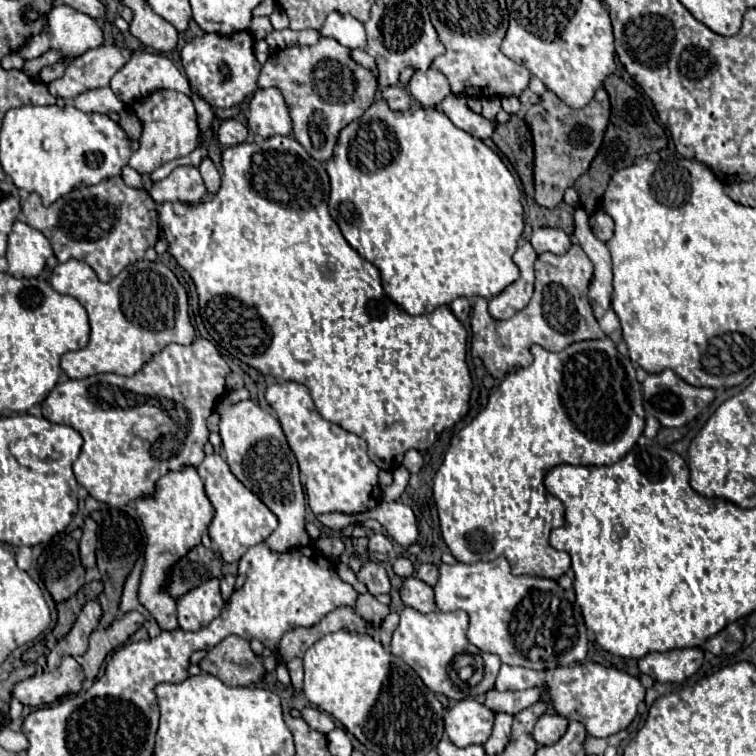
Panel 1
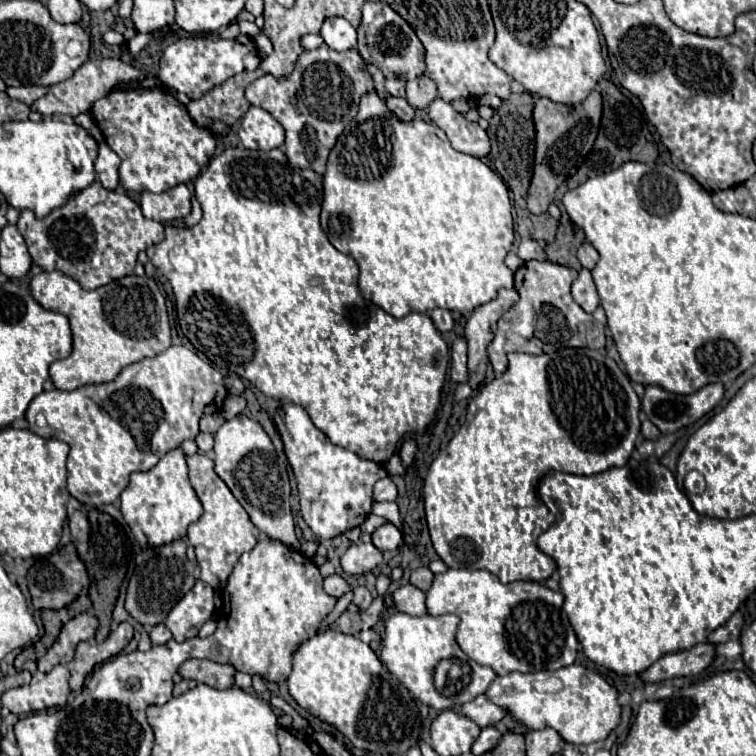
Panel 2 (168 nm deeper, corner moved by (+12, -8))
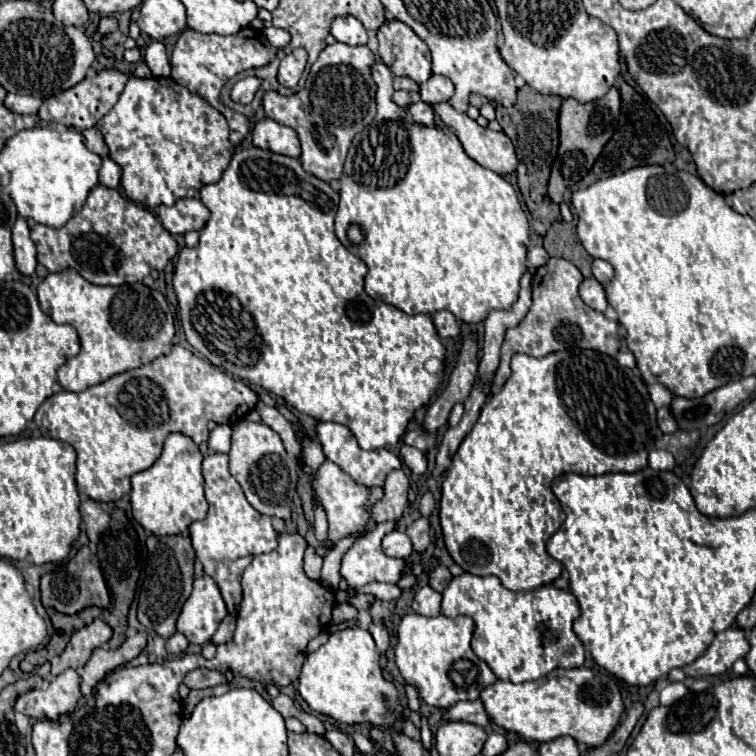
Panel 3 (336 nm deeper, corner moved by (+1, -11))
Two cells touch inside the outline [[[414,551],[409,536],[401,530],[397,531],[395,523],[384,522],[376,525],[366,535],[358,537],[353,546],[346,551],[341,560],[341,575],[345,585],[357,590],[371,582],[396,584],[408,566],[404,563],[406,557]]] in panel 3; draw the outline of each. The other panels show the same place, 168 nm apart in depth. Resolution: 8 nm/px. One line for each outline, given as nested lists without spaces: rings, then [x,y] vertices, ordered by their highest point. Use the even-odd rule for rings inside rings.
[[[384,522],[376,525],[373,530],[366,531],[366,535],[358,537],[353,546],[346,551],[341,560],[341,575],[345,585],[357,590],[371,582],[396,584],[408,566],[403,559],[389,557],[382,549],[382,542],[385,535],[395,527],[395,523]]]
[[[396,527],[385,535],[382,542],[382,549],[387,556],[403,560],[409,557],[411,552],[414,551],[409,536],[403,530],[397,531]]]

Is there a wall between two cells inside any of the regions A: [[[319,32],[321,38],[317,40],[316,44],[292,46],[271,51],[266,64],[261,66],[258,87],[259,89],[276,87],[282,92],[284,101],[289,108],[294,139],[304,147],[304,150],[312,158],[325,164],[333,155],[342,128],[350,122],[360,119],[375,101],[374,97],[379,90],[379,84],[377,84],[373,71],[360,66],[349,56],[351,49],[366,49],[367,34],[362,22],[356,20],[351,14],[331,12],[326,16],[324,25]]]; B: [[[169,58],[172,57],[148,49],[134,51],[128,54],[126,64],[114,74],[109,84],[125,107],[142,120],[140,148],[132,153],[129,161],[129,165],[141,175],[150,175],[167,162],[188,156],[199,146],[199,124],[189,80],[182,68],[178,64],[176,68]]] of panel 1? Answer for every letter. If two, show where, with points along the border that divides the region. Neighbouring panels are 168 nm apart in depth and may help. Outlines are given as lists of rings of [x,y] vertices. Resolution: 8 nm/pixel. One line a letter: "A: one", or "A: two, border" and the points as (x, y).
A: two, border (321, 37), (326, 36), (336, 39), (350, 49)
B: two, border (190, 96), (176, 89), (157, 89), (135, 99), (126, 107)

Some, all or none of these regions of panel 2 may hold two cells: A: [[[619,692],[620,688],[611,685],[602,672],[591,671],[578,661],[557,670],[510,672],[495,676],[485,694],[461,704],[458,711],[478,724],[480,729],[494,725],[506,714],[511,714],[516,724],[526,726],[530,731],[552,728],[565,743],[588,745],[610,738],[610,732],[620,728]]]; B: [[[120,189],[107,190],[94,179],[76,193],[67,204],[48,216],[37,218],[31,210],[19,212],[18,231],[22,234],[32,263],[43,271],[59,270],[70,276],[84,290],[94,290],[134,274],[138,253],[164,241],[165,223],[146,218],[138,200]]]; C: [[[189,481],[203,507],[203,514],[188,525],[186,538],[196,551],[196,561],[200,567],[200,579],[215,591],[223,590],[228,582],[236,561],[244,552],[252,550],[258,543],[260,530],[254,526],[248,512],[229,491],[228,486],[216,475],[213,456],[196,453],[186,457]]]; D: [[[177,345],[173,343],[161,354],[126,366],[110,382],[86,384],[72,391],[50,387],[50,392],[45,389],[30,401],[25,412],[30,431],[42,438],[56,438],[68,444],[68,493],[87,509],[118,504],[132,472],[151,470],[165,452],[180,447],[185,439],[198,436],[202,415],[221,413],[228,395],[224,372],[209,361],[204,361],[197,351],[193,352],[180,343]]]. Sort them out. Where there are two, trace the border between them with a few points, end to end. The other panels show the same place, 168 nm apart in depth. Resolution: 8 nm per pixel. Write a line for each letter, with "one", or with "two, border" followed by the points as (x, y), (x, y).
A: two, border (484, 695), (495, 704), (506, 713)
B: one
C: one
D: one

